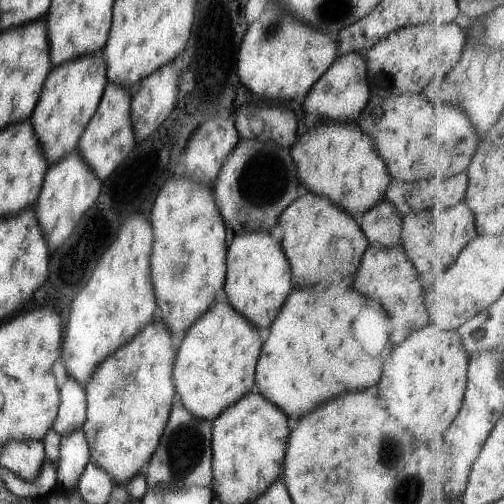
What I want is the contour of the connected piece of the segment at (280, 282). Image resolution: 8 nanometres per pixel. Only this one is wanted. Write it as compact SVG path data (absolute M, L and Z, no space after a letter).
M242 231L235 233L234 240L228 246L228 266L226 274L226 296L231 306L244 314L256 326L272 324L280 306L292 290L292 270L290 262L284 256L283 247L268 231Z

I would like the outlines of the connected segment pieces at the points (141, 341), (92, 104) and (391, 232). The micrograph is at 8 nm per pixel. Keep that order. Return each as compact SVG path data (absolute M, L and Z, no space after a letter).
M154 316L154 319L144 327L132 338L128 343L125 343L120 348L117 348L109 357L96 366L96 369L92 372L90 379L84 386L87 406L86 406L86 421L81 427L84 430L88 445L90 447L90 461L97 466L103 467L109 473L109 476L113 479L114 488L117 492L123 490L124 484L130 481L142 468L146 468L147 463L150 461L152 454L156 451L160 438L164 433L174 398L177 395L175 383L173 380L173 371L177 360L176 350L172 348L171 331L166 328L166 324L160 324Z
M104 50L88 52L50 70L30 118L49 166L76 148L88 122L100 105L108 82Z
M386 198L360 215L359 221L369 243L383 245L384 247L397 243L402 244L403 215Z

